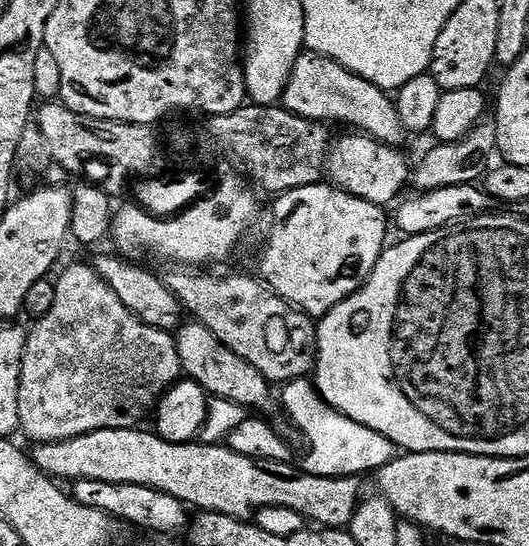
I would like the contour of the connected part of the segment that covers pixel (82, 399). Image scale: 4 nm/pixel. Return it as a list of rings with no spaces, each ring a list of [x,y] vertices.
[[[94,265],[71,266],[64,272],[60,278],[54,279],[55,295],[53,296],[53,308],[44,318],[38,319],[34,323],[35,327],[30,327],[27,336],[27,347],[23,353],[23,367],[21,368],[21,380],[19,381],[19,430],[27,438],[32,438],[32,443],[42,444],[45,442],[64,442],[77,436],[85,436],[89,432],[101,432],[102,430],[130,430],[138,427],[139,422],[147,413],[158,407],[159,401],[163,395],[180,381],[183,369],[181,368],[181,356],[177,356],[177,344],[175,343],[175,334],[153,328],[149,324],[142,322],[121,300],[117,300],[117,292],[105,284],[102,276],[95,271]]]

